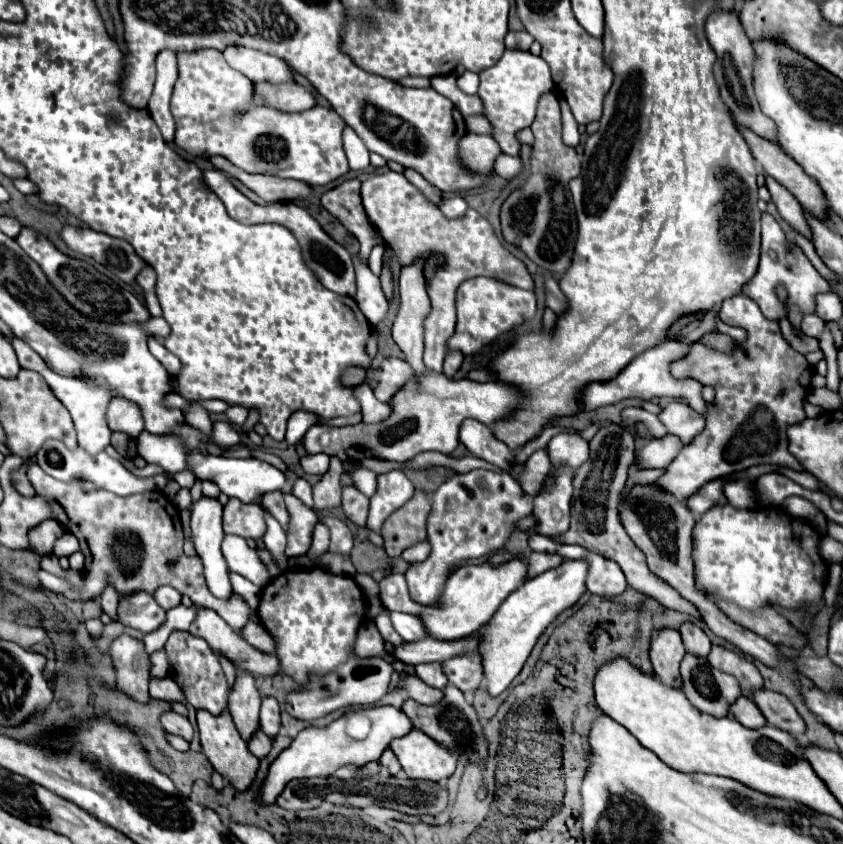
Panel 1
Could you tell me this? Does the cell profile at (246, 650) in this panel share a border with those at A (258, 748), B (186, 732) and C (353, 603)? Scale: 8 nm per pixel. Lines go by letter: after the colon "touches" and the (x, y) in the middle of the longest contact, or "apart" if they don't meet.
A: apart
B: apart
C: touches (278, 660)

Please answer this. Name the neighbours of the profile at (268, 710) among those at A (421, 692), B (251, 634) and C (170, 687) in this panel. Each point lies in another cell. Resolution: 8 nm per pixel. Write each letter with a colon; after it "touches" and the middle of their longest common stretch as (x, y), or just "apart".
A: apart
B: apart
C: apart

